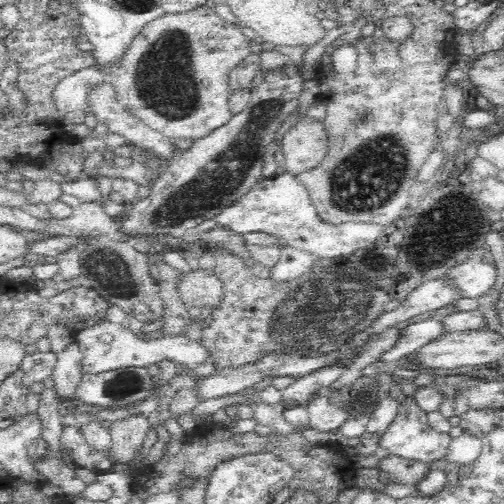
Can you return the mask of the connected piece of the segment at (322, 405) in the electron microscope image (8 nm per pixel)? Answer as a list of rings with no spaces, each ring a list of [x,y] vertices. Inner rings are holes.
[[[326,392],[316,394],[305,405],[309,412],[309,428],[312,429],[332,432],[332,430],[340,427],[341,420],[345,418],[343,411],[334,409]]]

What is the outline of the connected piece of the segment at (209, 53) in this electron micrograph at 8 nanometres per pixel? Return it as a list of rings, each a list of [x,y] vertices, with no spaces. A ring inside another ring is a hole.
[[[205,5],[190,12],[160,16],[156,18],[156,20],[152,20],[152,22],[143,29],[143,32],[140,32],[140,35],[135,37],[133,44],[124,54],[121,64],[113,67],[109,82],[115,89],[118,103],[130,114],[133,114],[138,120],[146,124],[146,126],[153,128],[156,132],[159,132],[168,139],[198,140],[218,130],[218,128],[224,126],[224,124],[231,120],[233,114],[228,106],[228,96],[231,94],[230,86],[228,85],[229,74],[242,63],[242,60],[245,60],[252,53],[249,39],[250,34],[246,32],[246,30],[238,28],[236,23],[230,24],[230,22],[222,20],[214,9],[210,9]]]

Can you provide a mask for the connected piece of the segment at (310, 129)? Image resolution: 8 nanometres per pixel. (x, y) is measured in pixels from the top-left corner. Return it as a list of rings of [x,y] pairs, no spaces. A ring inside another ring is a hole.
[[[304,116],[286,131],[279,146],[284,153],[286,173],[296,177],[316,168],[326,156],[327,144],[324,123]]]

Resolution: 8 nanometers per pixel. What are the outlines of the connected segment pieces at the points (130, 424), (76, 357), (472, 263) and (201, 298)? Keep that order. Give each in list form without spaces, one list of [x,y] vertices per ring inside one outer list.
[[[142,414],[130,415],[122,420],[115,420],[109,426],[112,446],[106,452],[108,460],[114,464],[129,464],[142,448],[146,434],[150,430],[148,417]]]
[[[74,340],[64,350],[57,355],[57,361],[53,366],[52,379],[54,379],[54,387],[56,394],[62,400],[75,401],[75,389],[80,382],[81,368],[83,368],[83,354],[80,349],[80,343]]]
[[[475,253],[462,264],[449,268],[444,277],[454,287],[460,287],[462,296],[477,299],[486,294],[490,288],[495,288],[496,267],[484,256]]]
[[[196,270],[186,273],[178,284],[178,293],[186,308],[210,306],[218,302],[218,294],[224,294],[224,283],[214,274]]]

